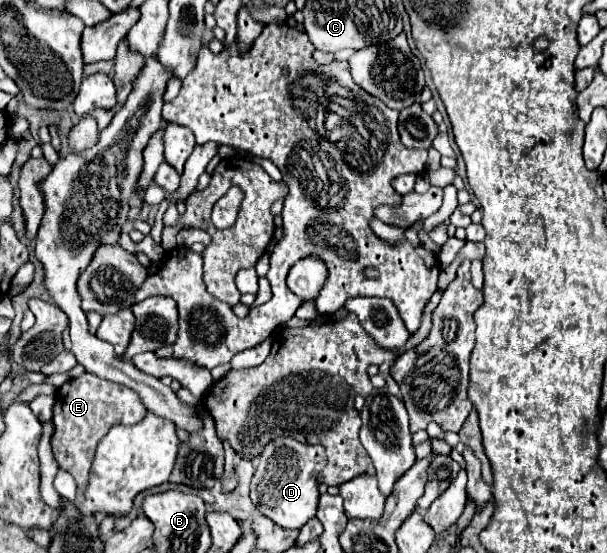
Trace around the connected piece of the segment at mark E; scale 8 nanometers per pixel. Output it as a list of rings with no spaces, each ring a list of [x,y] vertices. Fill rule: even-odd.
[[[84,372],[82,376],[72,378],[62,388],[58,388],[52,416],[52,452],[58,466],[74,476],[80,494],[84,494],[84,488],[88,486],[96,444],[108,434],[108,428],[116,424],[136,424],[146,416],[146,412],[148,410],[144,408],[144,402],[140,396],[136,396],[136,392],[132,392],[132,388],[102,380],[90,372]]]

